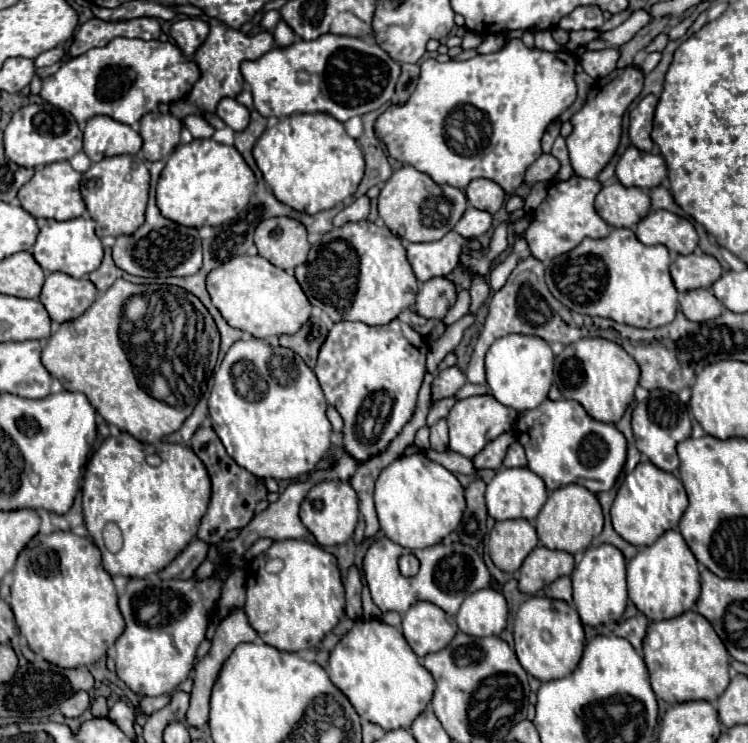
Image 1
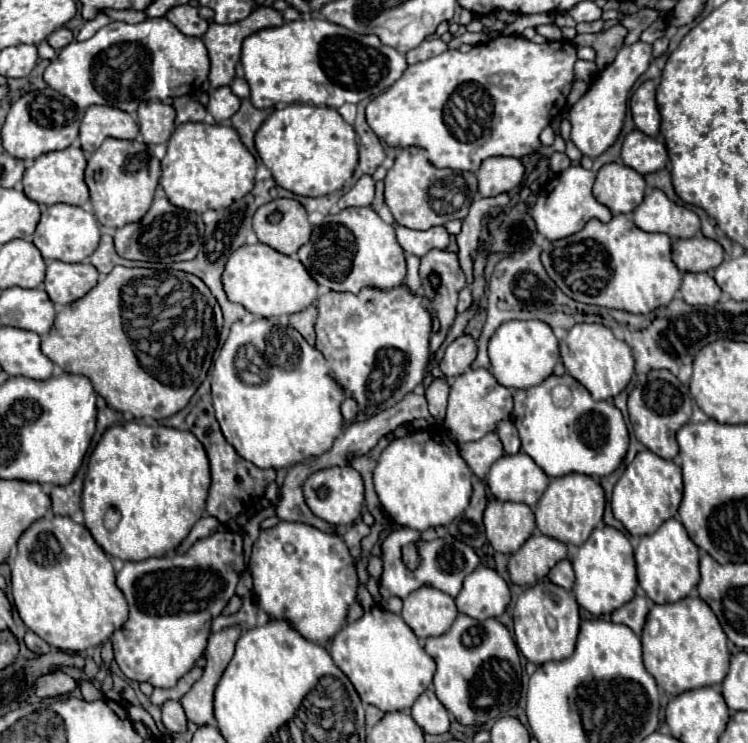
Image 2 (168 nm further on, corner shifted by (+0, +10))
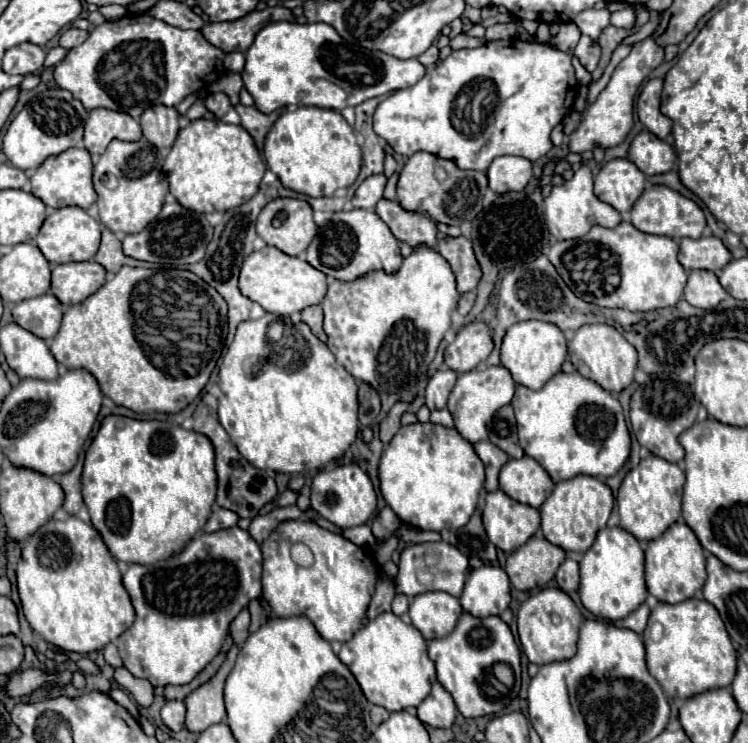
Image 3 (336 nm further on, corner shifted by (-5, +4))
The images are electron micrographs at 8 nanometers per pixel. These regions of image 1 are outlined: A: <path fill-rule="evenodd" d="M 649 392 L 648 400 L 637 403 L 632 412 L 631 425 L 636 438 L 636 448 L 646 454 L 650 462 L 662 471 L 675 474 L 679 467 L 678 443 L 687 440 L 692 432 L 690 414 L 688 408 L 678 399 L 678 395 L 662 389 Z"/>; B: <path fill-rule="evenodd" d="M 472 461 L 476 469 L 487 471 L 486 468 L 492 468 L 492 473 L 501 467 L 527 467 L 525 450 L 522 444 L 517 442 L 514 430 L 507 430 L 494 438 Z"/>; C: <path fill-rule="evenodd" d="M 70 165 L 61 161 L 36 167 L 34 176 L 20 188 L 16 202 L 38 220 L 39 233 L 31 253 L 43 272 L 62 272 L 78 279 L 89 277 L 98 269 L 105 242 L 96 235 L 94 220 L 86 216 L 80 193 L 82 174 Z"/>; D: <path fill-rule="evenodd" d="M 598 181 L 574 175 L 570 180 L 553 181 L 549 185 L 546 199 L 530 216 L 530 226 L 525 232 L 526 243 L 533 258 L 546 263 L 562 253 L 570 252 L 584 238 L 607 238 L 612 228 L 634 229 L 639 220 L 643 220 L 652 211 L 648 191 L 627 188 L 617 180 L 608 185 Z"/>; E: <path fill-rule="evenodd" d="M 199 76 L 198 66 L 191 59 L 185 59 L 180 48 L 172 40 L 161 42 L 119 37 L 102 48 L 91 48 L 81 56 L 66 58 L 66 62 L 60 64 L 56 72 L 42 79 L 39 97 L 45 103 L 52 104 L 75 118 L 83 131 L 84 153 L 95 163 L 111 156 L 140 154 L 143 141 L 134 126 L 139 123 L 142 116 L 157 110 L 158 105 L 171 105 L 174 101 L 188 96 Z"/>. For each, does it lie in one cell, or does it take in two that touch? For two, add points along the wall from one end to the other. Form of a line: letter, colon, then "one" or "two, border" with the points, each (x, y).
A: one
B: two, border (516, 441), (507, 448), (502, 461), (503, 466)
C: two, border (85, 216), (64, 220), (50, 218), (38, 220)
D: two, border (603, 185), (595, 196), (594, 208), (612, 227)
E: two, border (133, 126), (118, 121), (109, 115), (98, 114), (93, 115), (82, 128)

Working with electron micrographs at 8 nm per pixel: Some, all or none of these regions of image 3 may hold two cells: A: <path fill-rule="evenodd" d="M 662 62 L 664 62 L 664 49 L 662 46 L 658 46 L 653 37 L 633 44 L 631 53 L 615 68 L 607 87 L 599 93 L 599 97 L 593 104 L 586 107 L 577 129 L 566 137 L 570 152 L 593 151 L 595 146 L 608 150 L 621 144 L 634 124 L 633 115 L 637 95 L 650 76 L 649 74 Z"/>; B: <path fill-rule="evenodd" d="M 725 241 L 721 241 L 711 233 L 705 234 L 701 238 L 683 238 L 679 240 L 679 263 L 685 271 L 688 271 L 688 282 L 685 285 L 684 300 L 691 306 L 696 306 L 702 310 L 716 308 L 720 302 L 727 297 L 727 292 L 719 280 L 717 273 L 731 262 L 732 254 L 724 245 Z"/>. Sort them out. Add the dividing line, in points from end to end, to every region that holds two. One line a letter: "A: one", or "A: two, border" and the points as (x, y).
A: one
B: two, border (689, 272), (694, 269), (706, 269), (716, 274)

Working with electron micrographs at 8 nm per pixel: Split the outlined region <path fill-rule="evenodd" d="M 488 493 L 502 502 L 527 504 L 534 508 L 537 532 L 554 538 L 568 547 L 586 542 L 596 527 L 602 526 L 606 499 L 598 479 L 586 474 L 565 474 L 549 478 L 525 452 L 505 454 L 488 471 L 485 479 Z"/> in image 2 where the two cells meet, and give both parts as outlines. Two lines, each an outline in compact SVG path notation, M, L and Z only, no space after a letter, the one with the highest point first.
M518 451L514 455L505 454L488 471L485 483L488 493L502 502L516 502L527 504L534 508L538 499L542 497L549 484L549 476L525 452Z
M565 474L549 479L549 484L535 504L537 532L554 538L568 547L577 548L586 542L596 527L602 526L606 506L604 490L598 479L586 474Z

